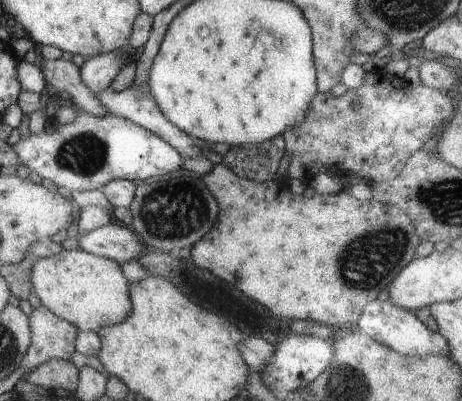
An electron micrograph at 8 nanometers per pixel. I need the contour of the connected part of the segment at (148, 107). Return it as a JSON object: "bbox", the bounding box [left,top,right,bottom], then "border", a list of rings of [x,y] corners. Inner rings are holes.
{"bbox":[95,85,203,158],"border":[[[131,85],[131,87],[118,92],[105,89],[95,95],[108,109],[109,113],[114,116],[131,120],[133,123],[143,127],[143,129],[147,129],[147,131],[154,133],[157,137],[163,138],[171,147],[174,147],[181,156],[184,156],[185,158],[203,157],[202,151],[197,145],[199,139],[191,138],[186,133],[183,133],[183,131],[178,130],[171,122],[168,122],[164,118],[148,88]]]}

